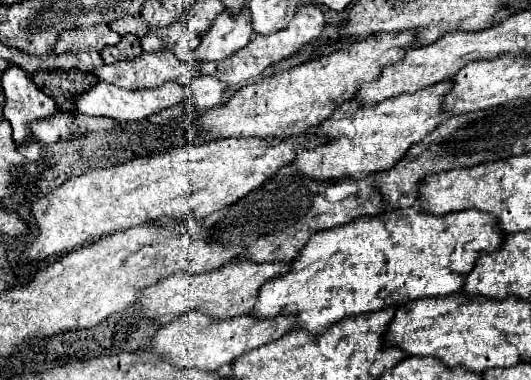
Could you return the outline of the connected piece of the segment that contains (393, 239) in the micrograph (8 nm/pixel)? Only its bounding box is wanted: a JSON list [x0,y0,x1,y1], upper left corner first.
[250,207,502,335]

